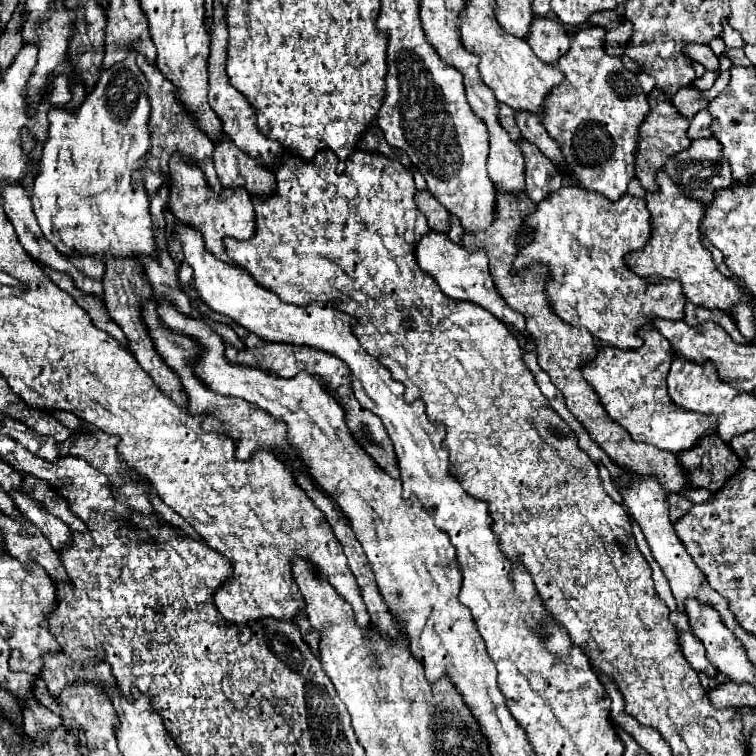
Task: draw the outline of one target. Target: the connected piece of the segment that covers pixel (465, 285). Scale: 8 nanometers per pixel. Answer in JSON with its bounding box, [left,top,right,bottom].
[415,229,525,333]

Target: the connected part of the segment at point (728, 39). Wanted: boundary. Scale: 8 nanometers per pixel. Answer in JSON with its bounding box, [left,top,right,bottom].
[722,20,745,48]

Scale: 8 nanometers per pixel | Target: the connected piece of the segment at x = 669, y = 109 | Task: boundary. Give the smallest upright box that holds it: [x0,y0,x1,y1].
[635,89,691,191]

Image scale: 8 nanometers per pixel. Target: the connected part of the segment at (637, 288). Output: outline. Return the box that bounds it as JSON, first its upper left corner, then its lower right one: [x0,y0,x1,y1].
[511,185,685,349]

